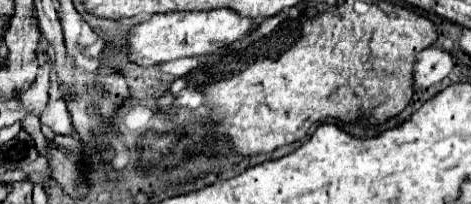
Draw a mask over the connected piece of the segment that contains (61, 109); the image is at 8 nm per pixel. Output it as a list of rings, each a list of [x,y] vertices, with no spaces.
[[[55,70],[51,72],[51,88],[49,88],[49,104],[47,108],[41,112],[39,120],[41,124],[49,126],[53,130],[53,134],[63,134],[63,136],[71,136],[73,134],[73,122],[71,122],[71,114],[69,114],[69,108],[65,104],[65,100],[61,98],[61,92],[59,92],[59,84],[57,84],[57,74]]]

